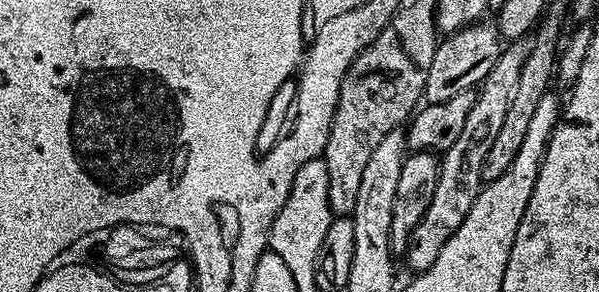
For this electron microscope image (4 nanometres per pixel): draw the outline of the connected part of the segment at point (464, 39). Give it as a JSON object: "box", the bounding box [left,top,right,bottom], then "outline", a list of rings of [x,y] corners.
{"box":[424,23,503,104],"outline":[[[475,23],[446,36],[432,57],[427,83],[424,85],[424,100],[428,104],[449,102],[459,93],[478,86],[490,73],[503,48],[501,36],[494,24]]]}

